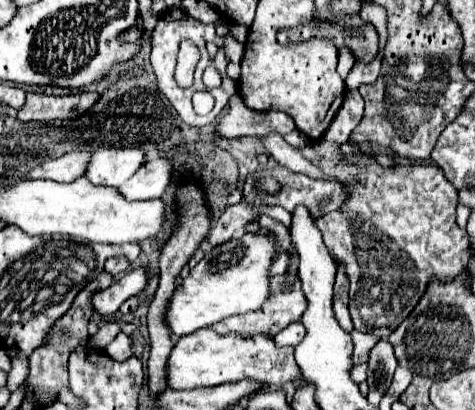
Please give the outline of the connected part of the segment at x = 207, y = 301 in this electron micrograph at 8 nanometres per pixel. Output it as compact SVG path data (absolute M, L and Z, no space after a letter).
M265 230L245 232L239 238L231 238L229 242L211 248L205 258L191 268L183 284L175 288L167 310L167 326L171 326L171 332L185 336L199 328L213 326L223 318L259 310L271 296L269 270L277 256L277 240Z

